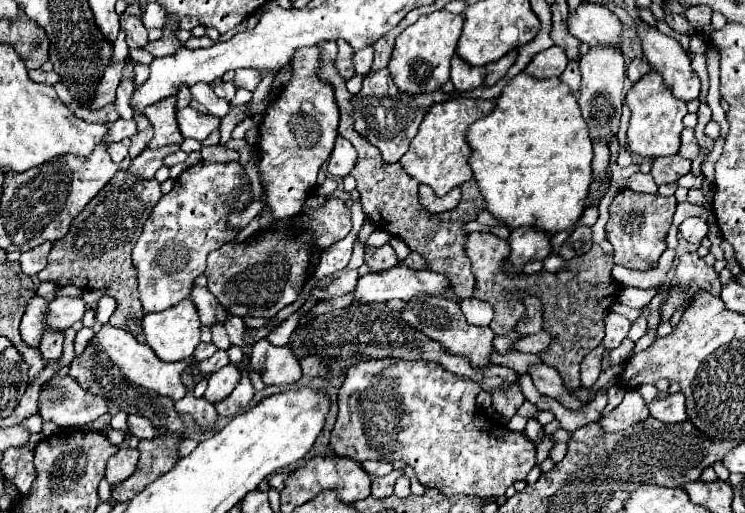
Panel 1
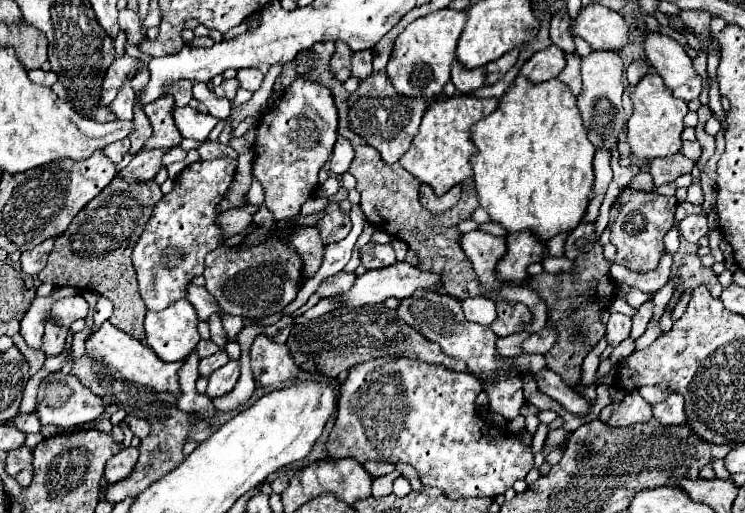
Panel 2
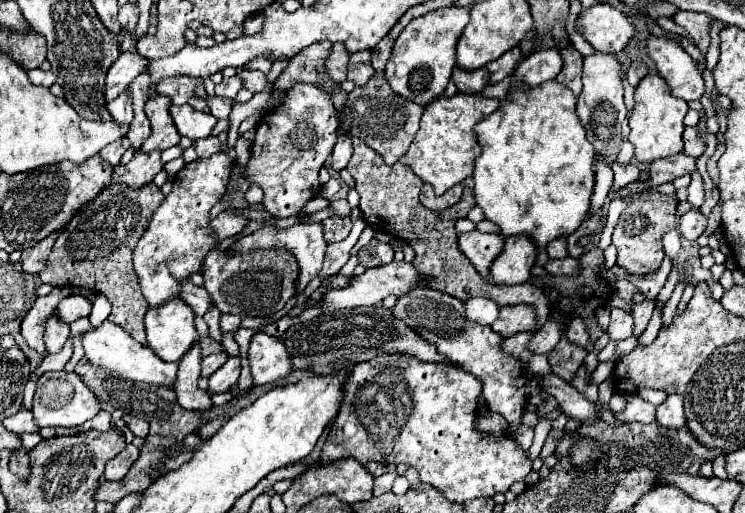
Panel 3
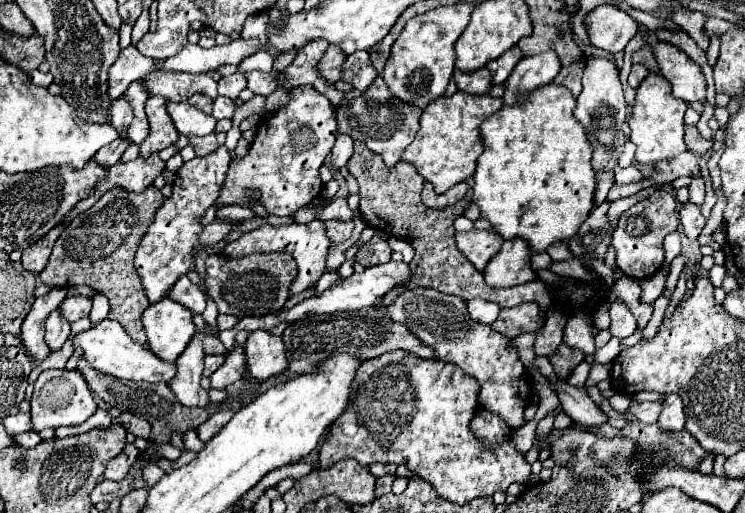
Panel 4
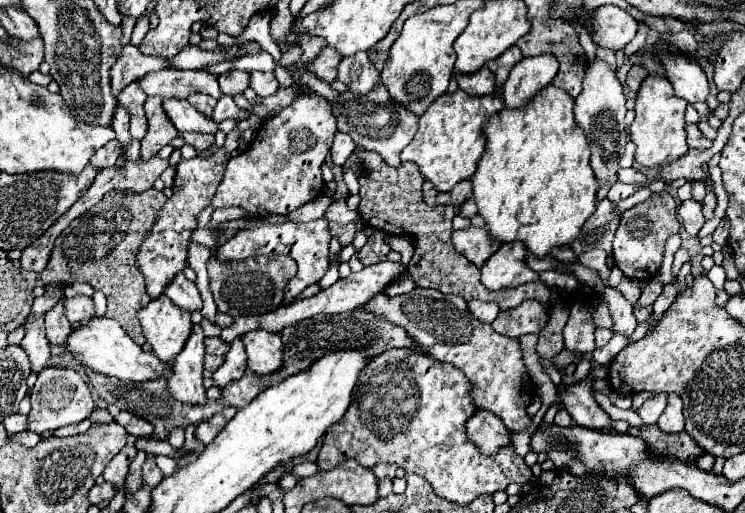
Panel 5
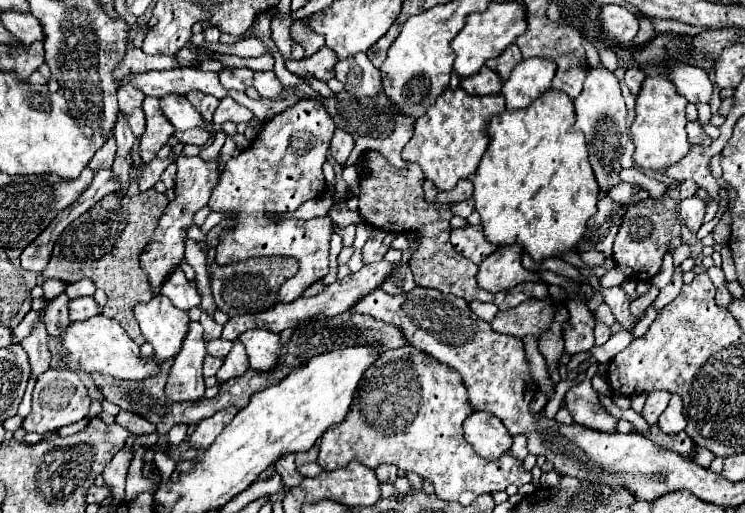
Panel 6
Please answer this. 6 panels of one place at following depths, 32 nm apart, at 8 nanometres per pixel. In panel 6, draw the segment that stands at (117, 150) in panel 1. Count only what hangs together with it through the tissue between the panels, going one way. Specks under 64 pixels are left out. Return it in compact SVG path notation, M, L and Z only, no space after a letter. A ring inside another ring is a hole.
M110 138L110 140L106 140L106 144L94 154L94 158L90 160L88 168L90 168L92 172L100 172L100 170L104 170L104 168L110 168L112 162L114 162L114 156L116 156L116 140Z

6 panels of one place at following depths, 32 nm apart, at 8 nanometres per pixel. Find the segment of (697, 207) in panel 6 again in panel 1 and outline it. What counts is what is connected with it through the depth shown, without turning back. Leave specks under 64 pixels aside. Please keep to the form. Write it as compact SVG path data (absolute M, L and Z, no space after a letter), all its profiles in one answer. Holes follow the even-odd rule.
M692 216L692 218L686 218L682 224L680 224L680 234L686 242L690 244L700 244L700 240L708 234L708 222L704 218L698 218L698 216Z

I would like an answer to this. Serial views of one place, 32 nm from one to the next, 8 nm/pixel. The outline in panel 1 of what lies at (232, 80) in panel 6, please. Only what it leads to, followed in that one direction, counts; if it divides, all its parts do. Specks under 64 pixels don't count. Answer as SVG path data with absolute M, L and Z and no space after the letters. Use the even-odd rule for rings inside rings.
M230 80L230 82L222 82L220 86L214 86L214 92L218 98L224 98L224 100L232 100L234 94L236 94L236 84Z

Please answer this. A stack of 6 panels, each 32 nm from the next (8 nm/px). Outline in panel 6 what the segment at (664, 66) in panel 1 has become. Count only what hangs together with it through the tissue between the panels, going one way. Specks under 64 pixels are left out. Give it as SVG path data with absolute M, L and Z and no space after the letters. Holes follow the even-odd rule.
M676 64L672 68L672 80L678 88L678 94L682 94L688 102L710 102L714 94L714 86L708 78L708 74L702 68Z

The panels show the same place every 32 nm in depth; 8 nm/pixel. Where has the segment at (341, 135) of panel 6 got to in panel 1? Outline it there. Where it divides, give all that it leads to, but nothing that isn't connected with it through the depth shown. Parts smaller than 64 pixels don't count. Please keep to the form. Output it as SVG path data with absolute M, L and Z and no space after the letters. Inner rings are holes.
M338 136L334 150L330 154L330 160L328 160L328 174L336 176L336 178L344 178L350 174L354 162L356 162L354 146L346 138Z

